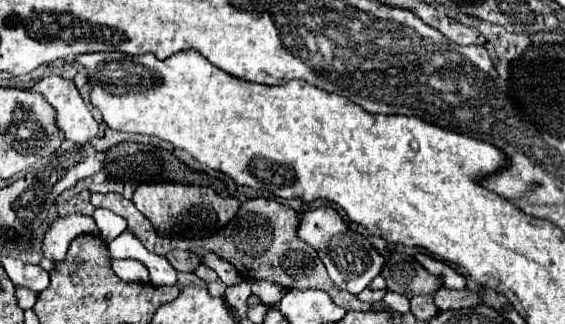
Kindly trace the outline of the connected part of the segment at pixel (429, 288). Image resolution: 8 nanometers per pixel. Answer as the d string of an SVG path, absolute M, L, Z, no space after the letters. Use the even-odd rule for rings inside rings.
M393 253L387 259L381 275L387 281L387 291L405 295L407 299L415 295L431 295L441 289L441 279L425 271L415 257L405 253Z

